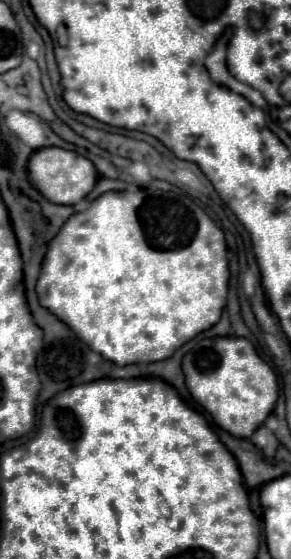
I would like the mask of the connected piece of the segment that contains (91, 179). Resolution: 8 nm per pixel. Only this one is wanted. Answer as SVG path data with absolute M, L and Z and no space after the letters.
M40 148L32 152L28 160L28 182L48 200L54 204L76 204L80 202L96 184L96 168L84 156L64 150L64 148Z

